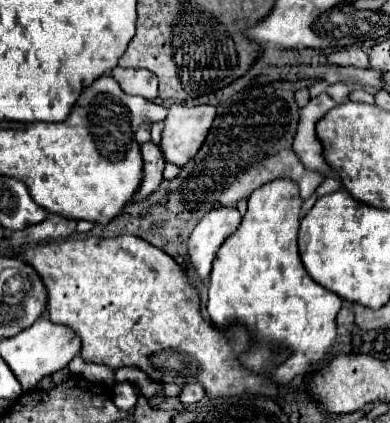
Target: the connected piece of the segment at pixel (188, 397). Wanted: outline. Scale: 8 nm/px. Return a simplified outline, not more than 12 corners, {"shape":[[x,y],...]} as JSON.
{"shape":[[185,385],[179,401],[187,407],[205,397],[201,385]]}

